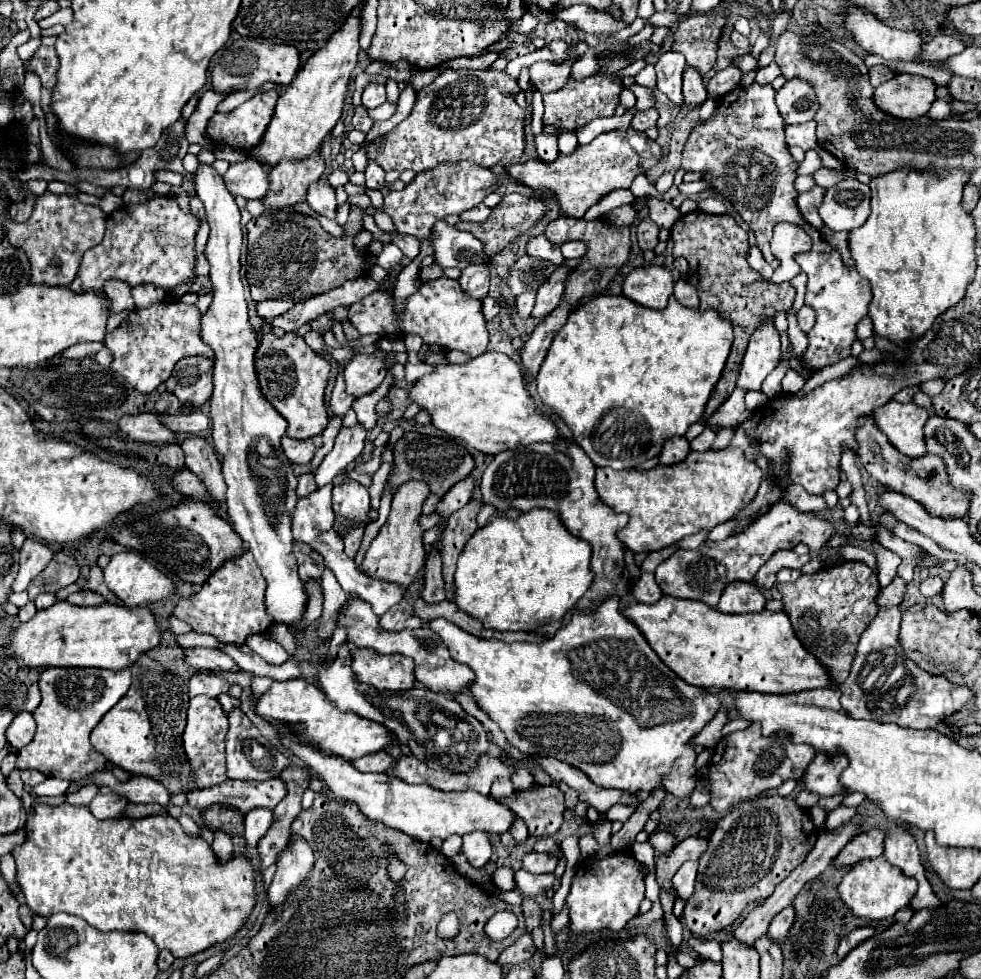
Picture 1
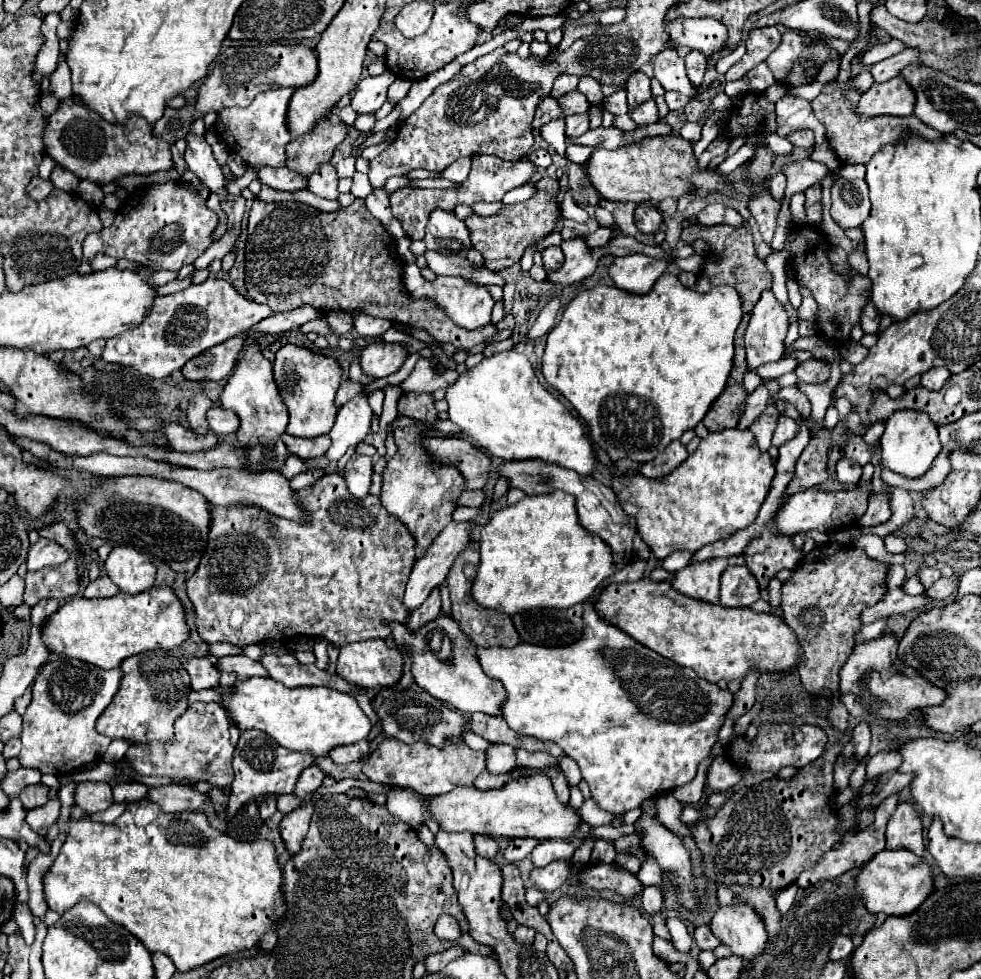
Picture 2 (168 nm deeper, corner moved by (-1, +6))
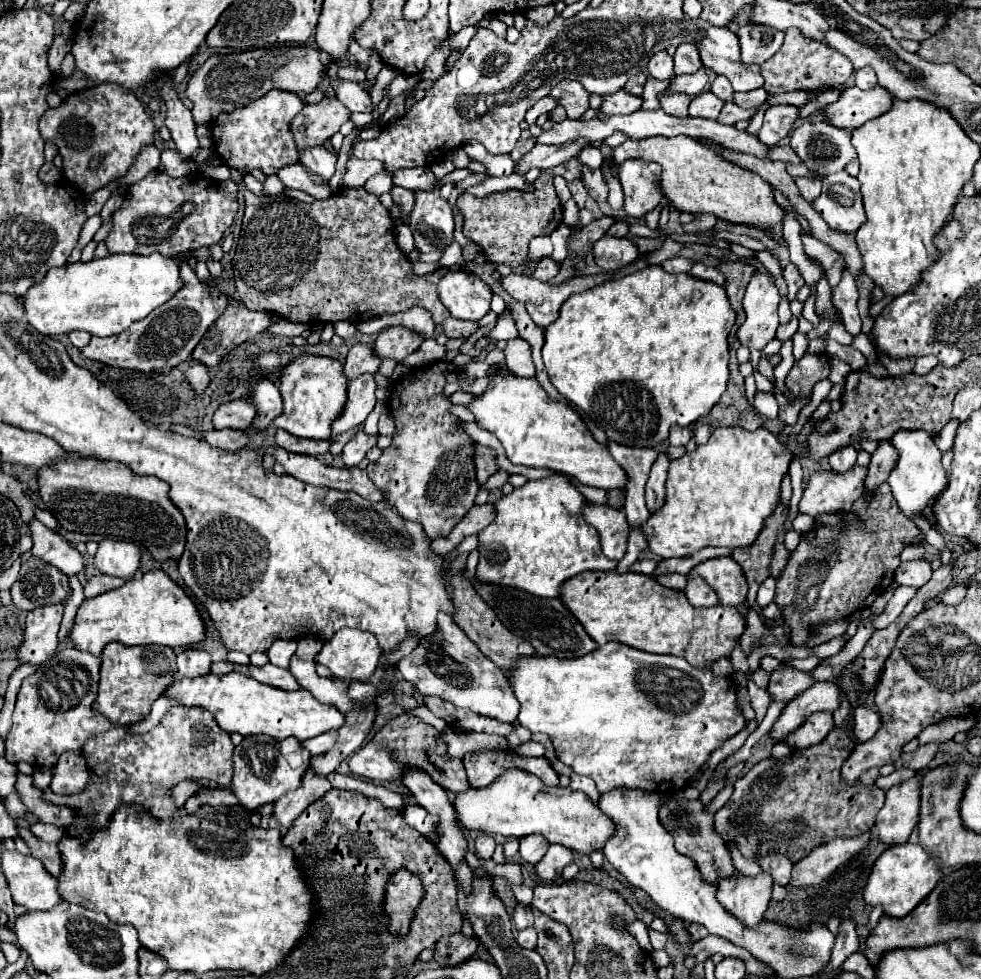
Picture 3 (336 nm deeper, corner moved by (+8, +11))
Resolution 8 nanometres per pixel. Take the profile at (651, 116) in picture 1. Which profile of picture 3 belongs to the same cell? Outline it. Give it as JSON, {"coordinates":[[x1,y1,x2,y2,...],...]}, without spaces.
{"coordinates":[[618,90,616,94,602,96,600,110,608,116,616,116,616,114,636,112,636,110,640,110,640,106,642,106,642,98,626,92,626,90]]}

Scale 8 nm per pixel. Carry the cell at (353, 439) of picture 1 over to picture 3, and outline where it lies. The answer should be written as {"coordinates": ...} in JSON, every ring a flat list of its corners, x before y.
{"coordinates":[[364,374,348,382,348,402,342,416,332,424,332,440,338,432,346,432,362,424,376,406,376,380,374,374]]}

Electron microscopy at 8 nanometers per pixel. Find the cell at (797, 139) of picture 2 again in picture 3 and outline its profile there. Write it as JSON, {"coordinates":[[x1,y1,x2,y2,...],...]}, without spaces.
{"coordinates":[[826,122,800,124,790,136,790,146,802,164,818,176,844,170,848,162,856,160,856,152,850,144,850,132]]}

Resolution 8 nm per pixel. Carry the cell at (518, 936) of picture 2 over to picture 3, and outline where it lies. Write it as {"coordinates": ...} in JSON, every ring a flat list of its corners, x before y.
{"coordinates":[[516,906,512,918,514,918,514,926,518,930,528,928,528,926,534,924,534,914,532,914,532,908,530,906]]}

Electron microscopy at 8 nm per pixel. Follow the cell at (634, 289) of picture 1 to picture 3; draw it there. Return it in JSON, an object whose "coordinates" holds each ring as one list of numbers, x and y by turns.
{"coordinates":[[602,236,598,242,594,242,592,254,602,270,616,270,628,266,640,256,638,248,630,238,614,238,614,236]]}

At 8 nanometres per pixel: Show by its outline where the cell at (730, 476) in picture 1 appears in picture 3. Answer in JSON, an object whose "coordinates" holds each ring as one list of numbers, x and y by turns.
{"coordinates":[[716,428,708,444,670,462,666,504,642,526,650,552,658,558,686,558,708,546,722,546,730,550,752,546,764,528,764,520,770,518,778,506,780,484,788,474,792,458,794,454,766,428,758,428,756,432,746,432,742,428]]}

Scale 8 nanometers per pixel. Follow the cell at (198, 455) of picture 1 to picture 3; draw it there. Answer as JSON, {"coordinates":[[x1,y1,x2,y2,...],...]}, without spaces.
{"coordinates":[[188,360,188,370,186,370,186,380,190,382,190,386,198,392,198,394,202,394,206,388,208,388,208,384,210,384,210,372,208,372,208,368,202,364,202,362,198,362,198,360]]}

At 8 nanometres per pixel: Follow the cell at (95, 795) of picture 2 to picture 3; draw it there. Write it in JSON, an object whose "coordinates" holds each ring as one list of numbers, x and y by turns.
{"coordinates":[[64,752,56,766,52,768,52,782,50,790,56,794,78,794,86,786,86,780,90,778,86,768,80,768,74,764,74,756,82,756,80,752]]}

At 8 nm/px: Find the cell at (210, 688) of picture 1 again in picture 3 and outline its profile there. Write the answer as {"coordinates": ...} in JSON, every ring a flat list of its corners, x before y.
{"coordinates":[[184,648,178,652,178,670,176,670,176,680,178,678,196,678,204,676,210,672,212,660,208,652,204,650,194,650,194,648]]}

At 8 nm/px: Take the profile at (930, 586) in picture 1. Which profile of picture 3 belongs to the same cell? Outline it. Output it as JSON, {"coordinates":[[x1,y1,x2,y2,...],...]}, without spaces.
{"coordinates":[[916,560,916,562,902,562,894,574,894,580,898,584,922,588,932,576,932,568,926,560]]}

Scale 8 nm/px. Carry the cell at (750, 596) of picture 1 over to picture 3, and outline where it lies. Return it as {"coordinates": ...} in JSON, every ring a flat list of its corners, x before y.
{"coordinates":[[730,556,706,560,694,566,688,576,706,580,724,606,738,606,746,600,746,578,742,576,742,568,738,568]]}

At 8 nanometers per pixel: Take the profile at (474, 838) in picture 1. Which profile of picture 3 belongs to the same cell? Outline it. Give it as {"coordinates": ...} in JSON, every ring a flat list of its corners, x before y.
{"coordinates":[[482,834,476,838,476,856,482,858,482,860,490,860,492,854,494,854,494,848,496,848,496,842,492,836,488,834]]}

